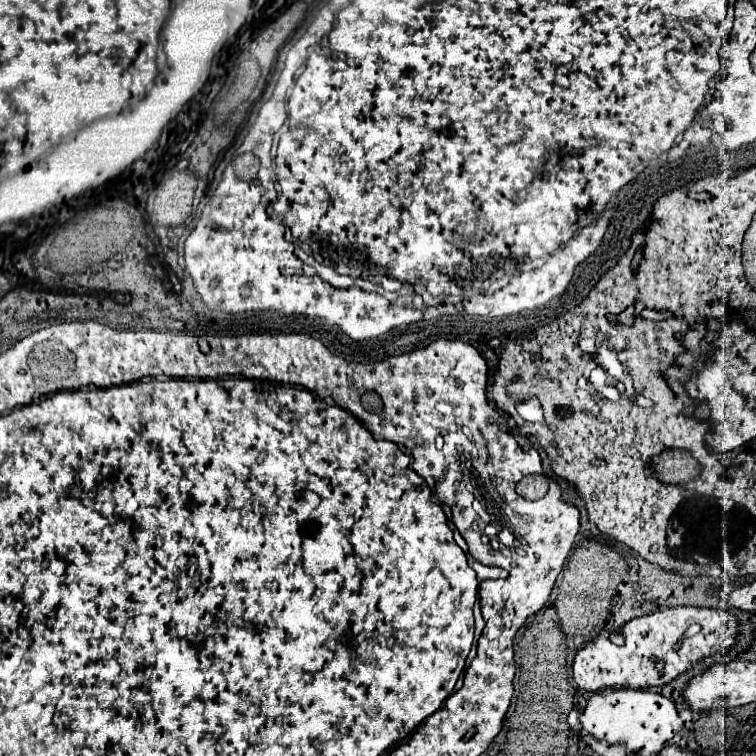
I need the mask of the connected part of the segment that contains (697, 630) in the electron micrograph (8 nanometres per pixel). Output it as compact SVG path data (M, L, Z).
M674 607L652 615L628 621L622 627L624 645L614 645L606 631L576 653L574 681L584 691L598 691L604 687L634 687L650 689L674 681L692 665L710 655L726 655L734 649L738 639L740 619L724 609L706 607Z

